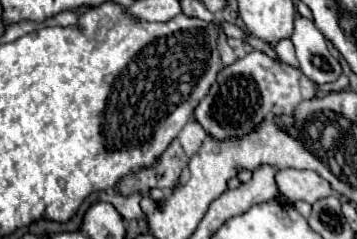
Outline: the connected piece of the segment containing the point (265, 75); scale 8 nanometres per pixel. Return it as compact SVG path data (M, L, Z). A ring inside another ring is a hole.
M251 51L217 75L217 81L211 85L205 99L197 105L195 119L215 139L239 137L249 133L269 113L293 113L295 105L299 105L303 99L311 99L313 95L313 83L299 69L289 67L287 63L279 63L261 51Z

